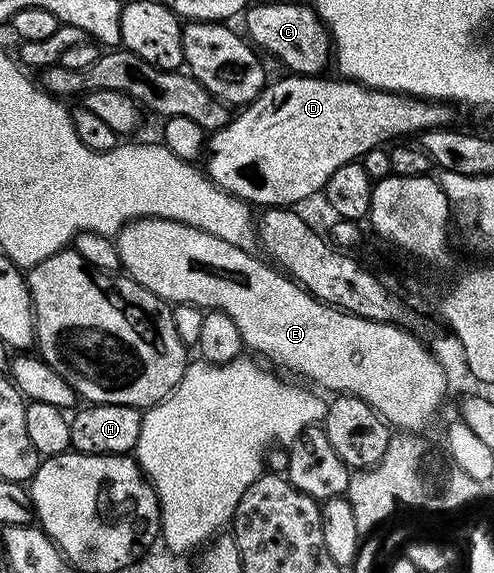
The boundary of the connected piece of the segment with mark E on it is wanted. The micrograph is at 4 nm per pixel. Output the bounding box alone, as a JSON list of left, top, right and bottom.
[114,219,450,433]

